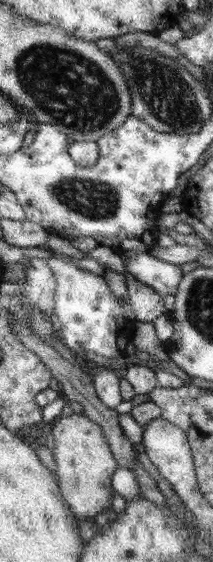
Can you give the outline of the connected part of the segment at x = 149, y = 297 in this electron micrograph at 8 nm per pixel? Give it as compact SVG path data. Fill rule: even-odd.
M125 275L125 277L129 302L136 322L154 323L160 315L167 313L162 295L153 288L138 282L132 275Z

